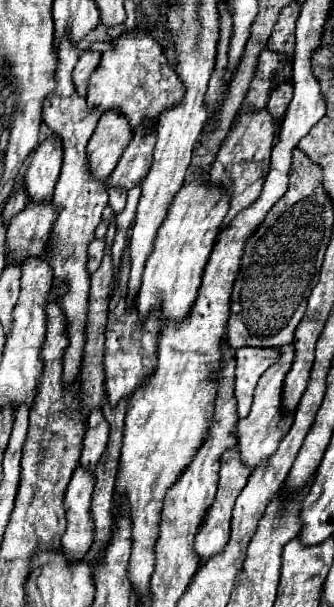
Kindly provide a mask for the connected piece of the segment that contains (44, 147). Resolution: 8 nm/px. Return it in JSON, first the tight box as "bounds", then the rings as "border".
{"bounds":[24,138,60,204],"border":[[[46,138],[34,152],[30,166],[24,176],[24,190],[28,192],[28,200],[34,204],[46,204],[52,200],[52,192],[60,174],[60,138]]]}

